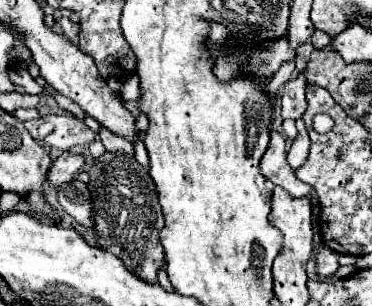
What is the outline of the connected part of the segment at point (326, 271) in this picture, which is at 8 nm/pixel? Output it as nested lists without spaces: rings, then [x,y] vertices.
[[[323,246],[317,254],[317,270],[321,276],[331,276],[337,272],[339,268],[339,262],[337,262],[337,254],[333,250],[329,250],[327,246]]]

